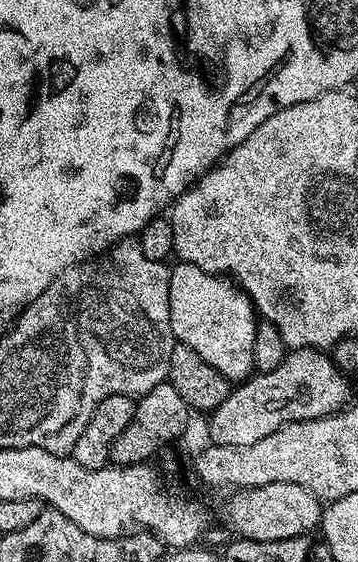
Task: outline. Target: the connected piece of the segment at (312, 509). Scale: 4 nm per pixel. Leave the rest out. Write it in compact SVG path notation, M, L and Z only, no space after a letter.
M272 482L259 488L243 488L235 491L234 496L226 504L226 524L234 531L235 537L256 542L276 542L284 538L297 536L309 537L310 531L317 529L322 523L323 501L319 500L304 486L296 486L292 482Z

